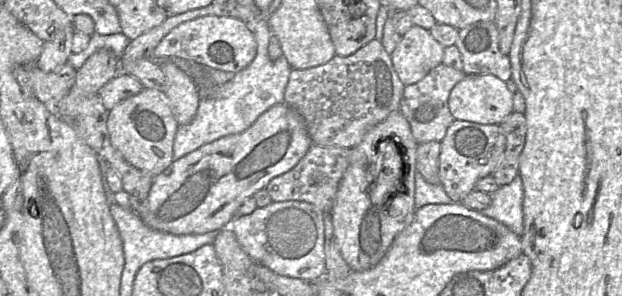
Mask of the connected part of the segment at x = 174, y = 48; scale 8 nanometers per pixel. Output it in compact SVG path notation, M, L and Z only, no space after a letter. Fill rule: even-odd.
M203 16L184 22L172 29L150 55L154 60L183 58L227 73L237 73L255 58L257 43L254 32L234 17Z

